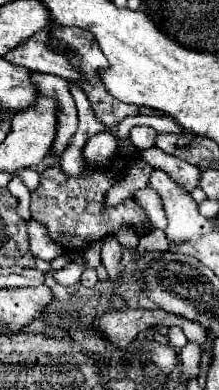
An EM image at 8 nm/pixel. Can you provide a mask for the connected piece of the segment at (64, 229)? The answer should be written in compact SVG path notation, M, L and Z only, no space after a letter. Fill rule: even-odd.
M50 167L40 175L40 185L32 193L32 217L46 225L50 237L62 245L64 253L70 249L86 249L92 241L98 241L100 237L114 235L122 225L130 225L142 231L150 231L152 225L146 219L144 211L132 201L124 201L118 207L102 209L104 195L110 189L114 181L122 177L122 171L114 169L90 169L88 173L82 173L80 177L66 177L60 167Z

